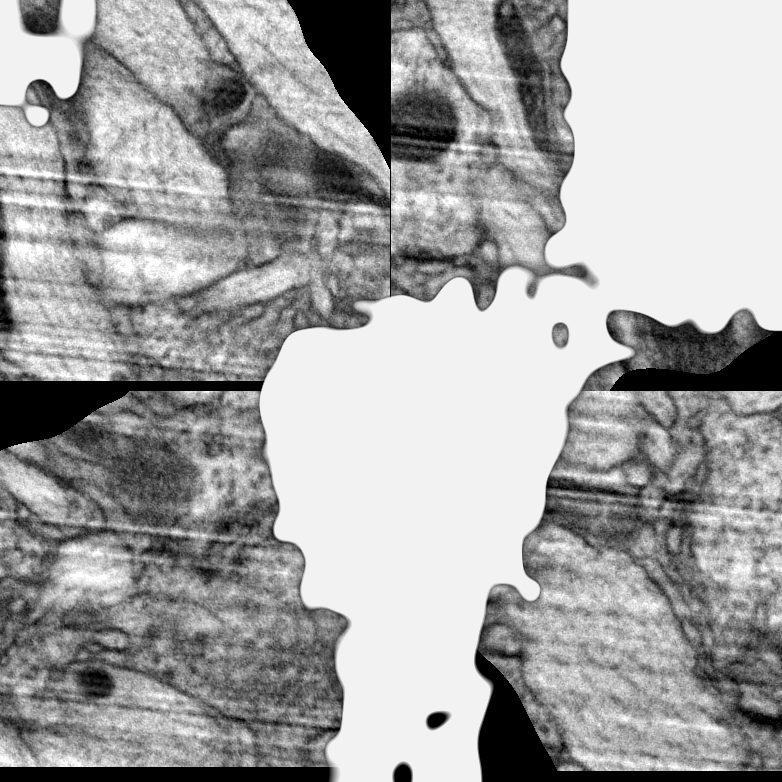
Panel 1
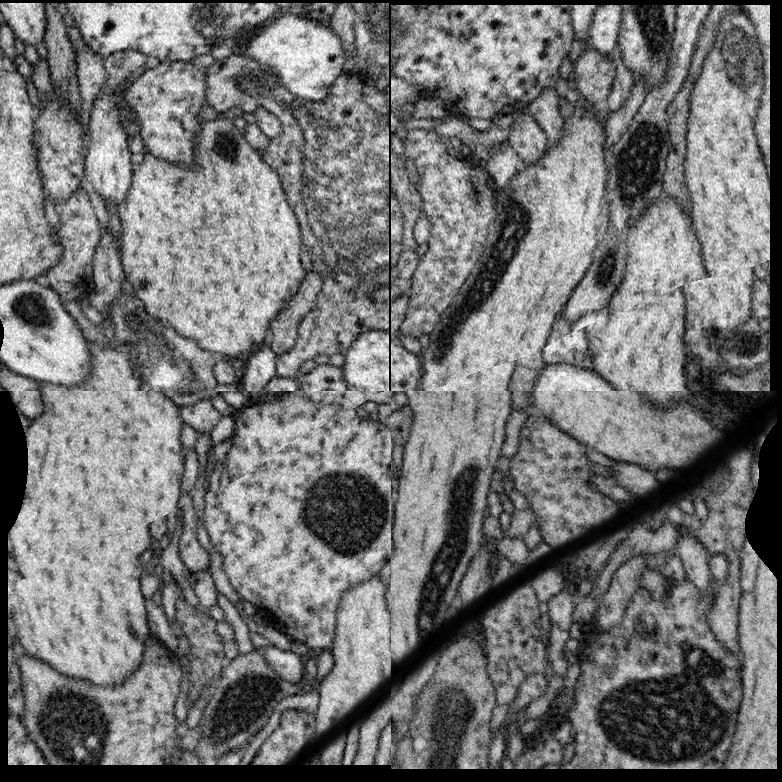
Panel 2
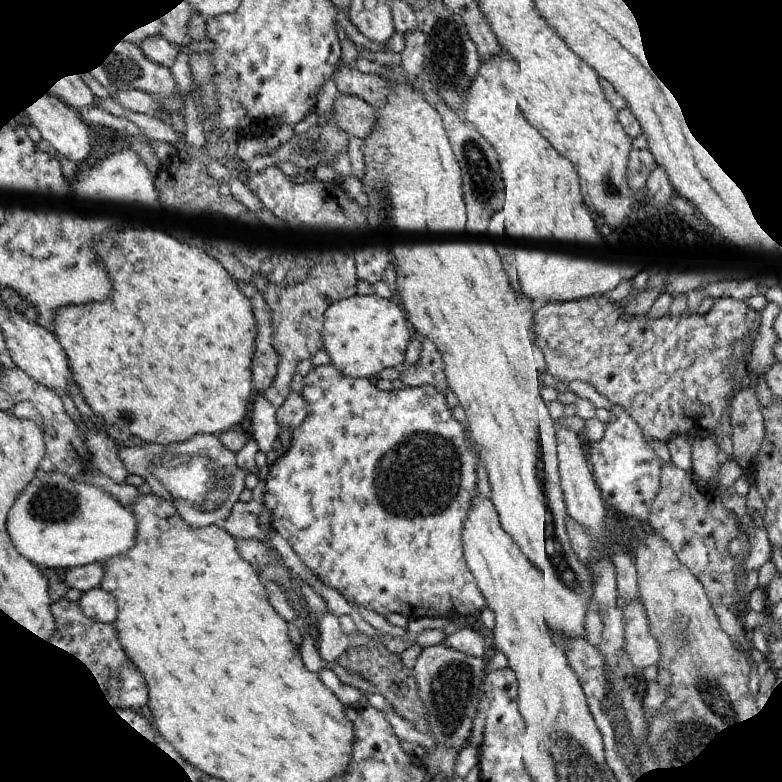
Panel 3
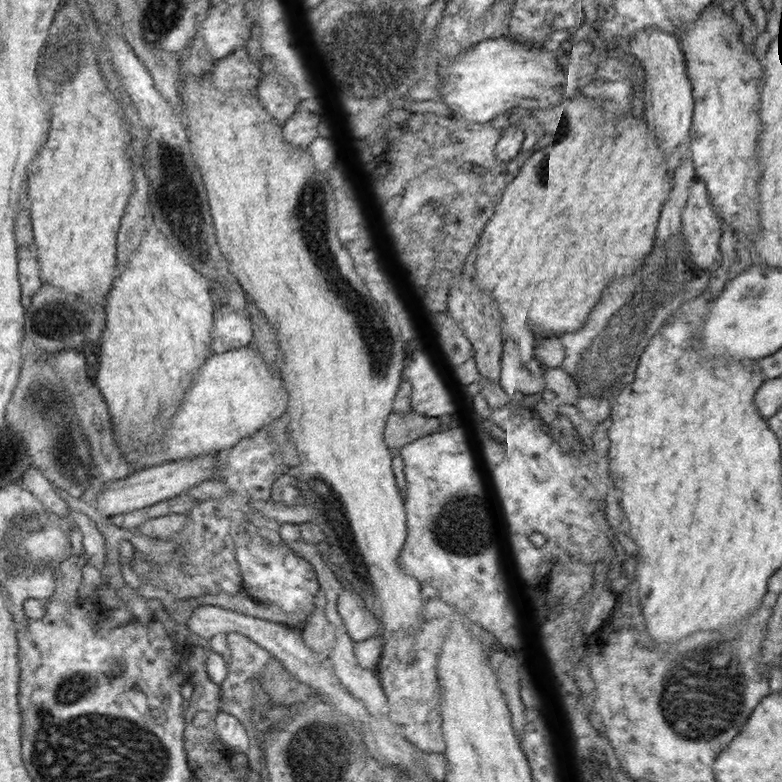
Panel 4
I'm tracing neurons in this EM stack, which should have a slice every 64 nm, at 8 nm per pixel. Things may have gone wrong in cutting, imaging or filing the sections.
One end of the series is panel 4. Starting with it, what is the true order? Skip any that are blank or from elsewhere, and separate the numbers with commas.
4, 1, 2, 3

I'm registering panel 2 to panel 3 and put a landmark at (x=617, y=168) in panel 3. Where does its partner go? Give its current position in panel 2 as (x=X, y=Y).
(x=733, y=334)

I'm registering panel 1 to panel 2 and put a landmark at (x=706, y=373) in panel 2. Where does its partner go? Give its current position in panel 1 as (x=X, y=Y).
(x=220, y=141)

